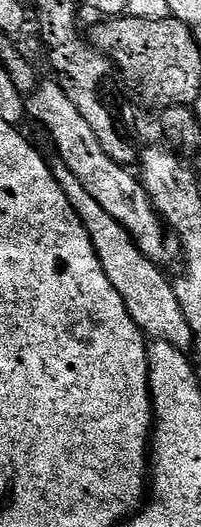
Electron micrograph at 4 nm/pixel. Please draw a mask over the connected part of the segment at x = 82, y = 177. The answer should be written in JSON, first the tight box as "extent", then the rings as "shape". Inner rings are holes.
{"extent":[29,80,183,268],"shape":[[[52,80],[42,83],[34,95],[29,95],[29,115],[32,118],[34,116],[46,129],[50,130],[54,126],[54,110],[68,110],[70,114],[62,114],[58,118],[57,157],[66,162],[68,168],[76,174],[77,179],[84,184],[93,199],[125,227],[148,260],[161,268],[169,268],[168,266],[172,265],[177,258],[179,261],[183,257],[183,246],[177,237],[166,238],[168,227],[155,210],[141,177],[133,169],[121,166],[119,162],[112,160],[112,156],[108,156],[108,152],[100,148],[100,139],[96,136],[96,132],[92,132],[88,120],[72,112],[75,111],[75,104],[72,102],[69,91],[59,81]]]}

